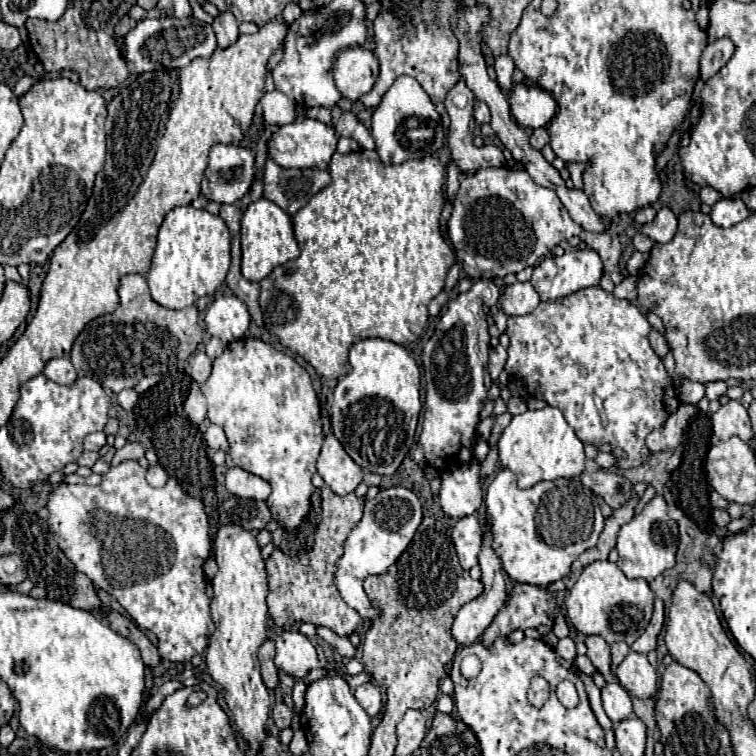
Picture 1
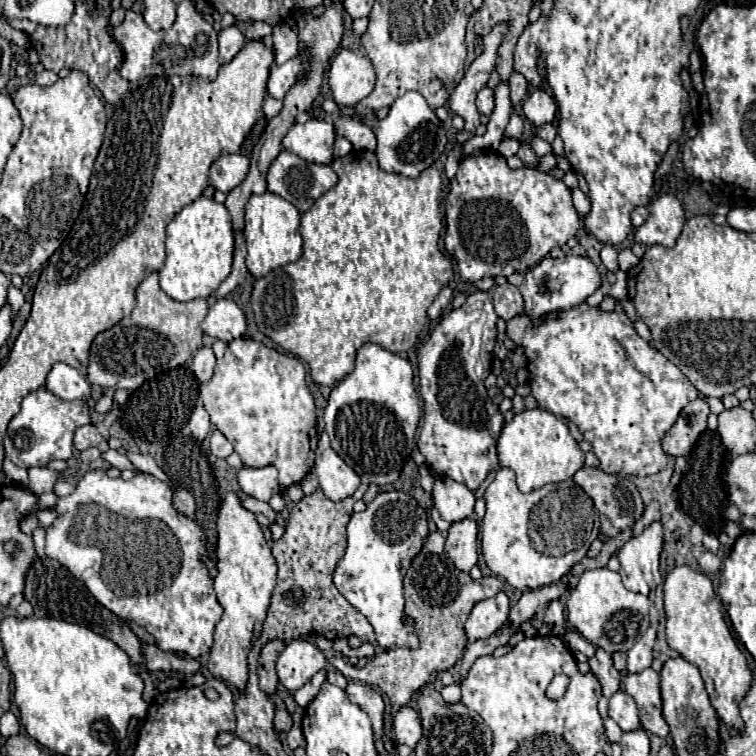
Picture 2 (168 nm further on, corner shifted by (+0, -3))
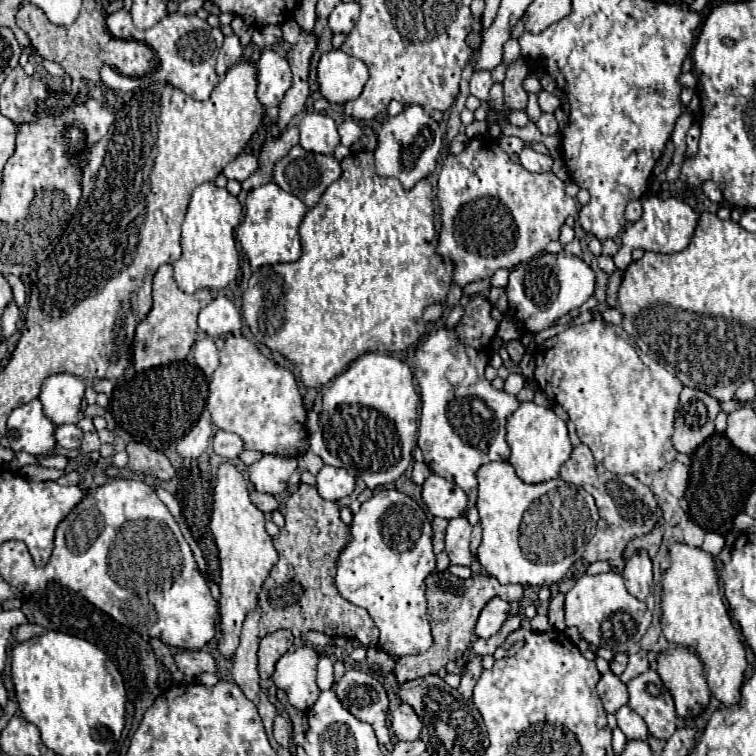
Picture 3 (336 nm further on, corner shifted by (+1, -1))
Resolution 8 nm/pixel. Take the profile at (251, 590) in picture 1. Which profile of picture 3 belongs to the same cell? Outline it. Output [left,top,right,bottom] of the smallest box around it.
[210,461,278,657]

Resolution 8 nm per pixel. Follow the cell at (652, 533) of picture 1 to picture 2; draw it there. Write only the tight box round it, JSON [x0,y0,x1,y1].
[619,521,663,595]

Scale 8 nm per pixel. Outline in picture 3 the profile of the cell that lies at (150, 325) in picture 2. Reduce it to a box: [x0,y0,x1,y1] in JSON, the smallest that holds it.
[132,265,212,371]

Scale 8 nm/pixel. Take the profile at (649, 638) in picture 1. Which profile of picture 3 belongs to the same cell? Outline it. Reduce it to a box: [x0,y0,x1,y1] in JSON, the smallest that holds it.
[622,651,648,683]

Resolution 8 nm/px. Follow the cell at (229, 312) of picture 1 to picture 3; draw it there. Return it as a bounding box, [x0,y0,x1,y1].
[198,295,242,337]

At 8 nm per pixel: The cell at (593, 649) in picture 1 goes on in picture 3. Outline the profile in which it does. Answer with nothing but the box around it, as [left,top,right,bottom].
[596,671,628,713]

